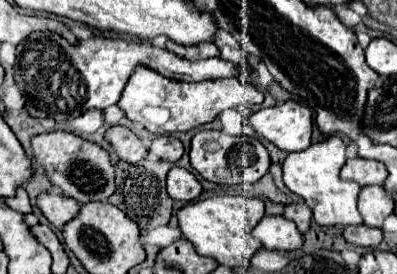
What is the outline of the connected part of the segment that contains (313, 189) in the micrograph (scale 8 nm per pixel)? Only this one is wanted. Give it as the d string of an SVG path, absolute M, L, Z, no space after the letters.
M329 136L321 142L313 142L303 152L291 152L283 162L283 180L285 186L299 194L305 204L313 210L313 220L321 226L349 226L361 224L357 210L357 194L361 186L355 182L343 182L339 170L345 164L345 144L339 136Z

